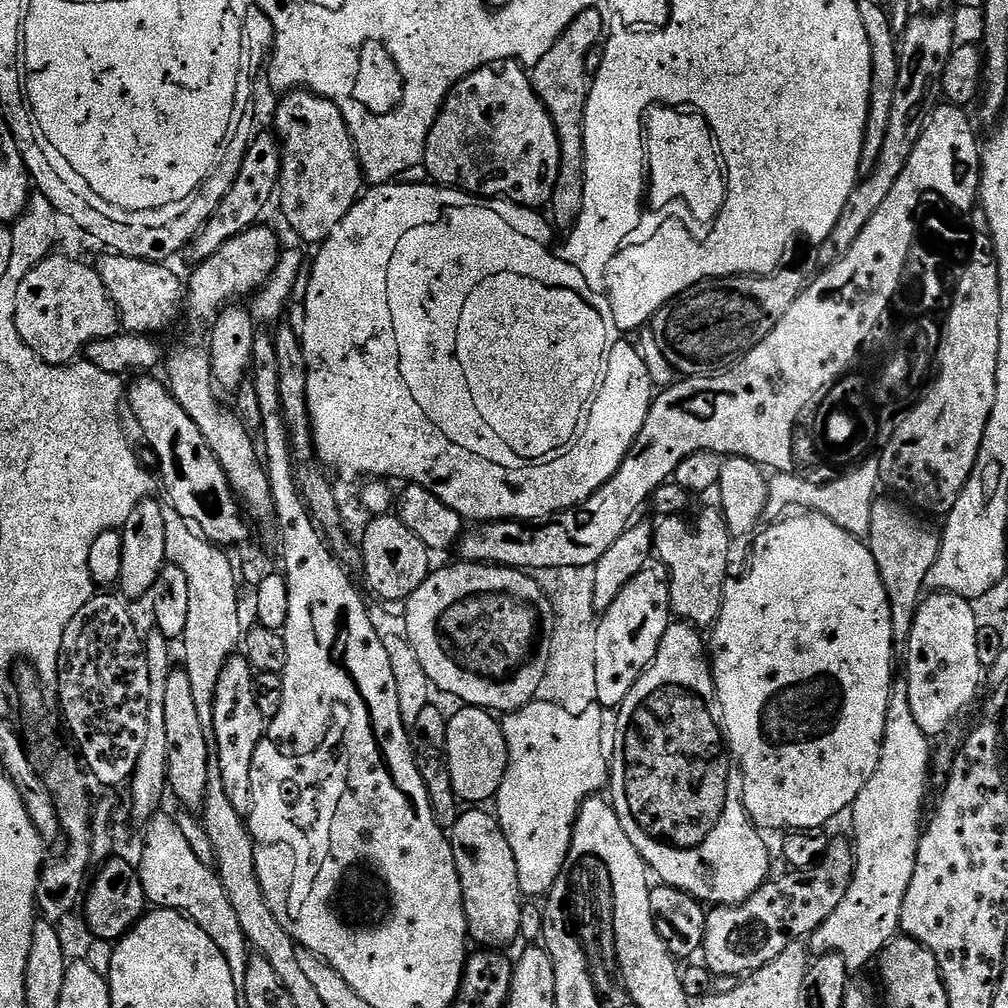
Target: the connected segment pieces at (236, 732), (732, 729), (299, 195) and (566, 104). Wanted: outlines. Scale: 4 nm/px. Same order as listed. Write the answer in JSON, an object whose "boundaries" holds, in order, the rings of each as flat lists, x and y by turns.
{"boundaries":[[[234,654,222,670,222,678,216,687,216,712,212,716,211,731,214,733,214,764,241,814,252,810,252,767,256,748,266,738,266,716,256,697,254,669,242,654]],[[809,511,807,514,796,515,800,516,789,515,787,518,769,523,768,529,764,533,761,531,755,537,757,540,752,548,752,565,749,566,748,573,738,577,737,580,736,577,730,578,724,583,720,616,711,629,712,640,710,636,710,663,712,681,716,684,718,720,722,725,728,751,738,765,739,775,740,772,744,775,742,799,748,816,761,830,767,828,785,830,791,824,817,830,823,824,830,823,839,812,847,813,851,809,862,786,870,782,870,774,874,774,878,766,886,730,886,710,894,683,894,675,892,676,894,643,890,602,887,601,886,588,879,576,878,566,875,564,869,545,817,512]],[[299,90,284,96,276,108,274,131,280,141,280,187,278,199,281,210,289,219,298,238,305,244,319,246,346,218,346,214,356,205,366,188,364,172,360,169,360,159,356,156,356,143,352,141,350,130,342,118,342,110,334,106,326,97,317,92]],[[591,8,578,14,578,18,574,18,574,22,570,22,570,26,566,26,566,30,558,38,558,42,554,42,554,46,550,46,550,50,534,65,530,72,534,90,554,122,554,130,558,134,560,143,560,169,558,170,558,182,554,186,554,194,550,201,550,209,552,208,553,216,551,219,557,225,560,223,564,230,571,229,582,210,584,111,590,87,590,73,586,70,586,54,591,48,597,47,605,35,602,13,600,8]]]}

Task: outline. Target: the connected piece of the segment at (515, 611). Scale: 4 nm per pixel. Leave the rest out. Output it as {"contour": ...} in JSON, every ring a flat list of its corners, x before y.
{"contour":[[455,562,449,568,440,568,429,571,428,577,414,590,414,594,407,599,402,624,408,627,406,639,414,646,414,654,418,654,418,662,422,662,422,670,430,677,433,685,444,692,449,692,452,696,457,696,461,705,472,705,476,708,485,708,496,714,507,714,516,712,531,704,537,699,540,683,544,680,544,675,549,675,548,667,548,645,552,643,552,629,556,622,556,615,552,613,552,603,536,581,535,575,519,568,506,568,503,566,493,566,487,562]]}

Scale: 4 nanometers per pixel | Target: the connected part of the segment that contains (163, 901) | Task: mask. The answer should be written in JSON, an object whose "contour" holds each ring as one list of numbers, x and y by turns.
{"contour":[[153,813,146,826,148,828,144,850,141,860,138,860,145,899,153,907,180,911,191,917,195,924,202,926,202,930,209,934,222,950,234,975,234,982,237,986,242,986,248,969,250,945,222,886,219,873,211,865,197,858,171,813]]}

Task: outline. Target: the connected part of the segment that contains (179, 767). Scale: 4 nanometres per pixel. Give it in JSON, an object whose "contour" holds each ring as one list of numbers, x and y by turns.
{"contour":[[173,667,169,674,163,709,169,746,167,787,181,800,180,804,185,809,203,809,210,775,210,736,202,726,202,718,198,718,198,710,194,707,194,689,190,687,190,674,186,674,183,667]]}

